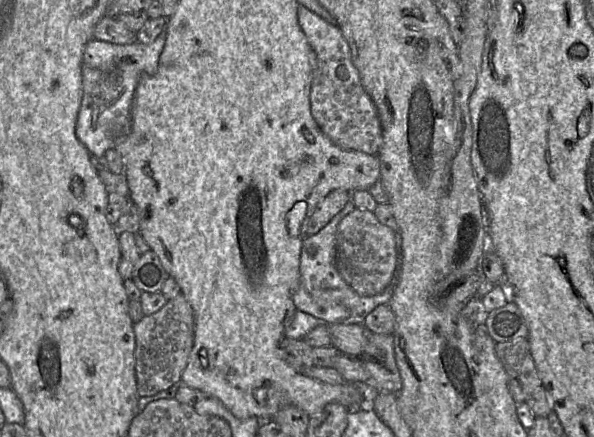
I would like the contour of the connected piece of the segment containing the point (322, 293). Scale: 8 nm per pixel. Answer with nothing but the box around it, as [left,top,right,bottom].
[293,199,402,324]

